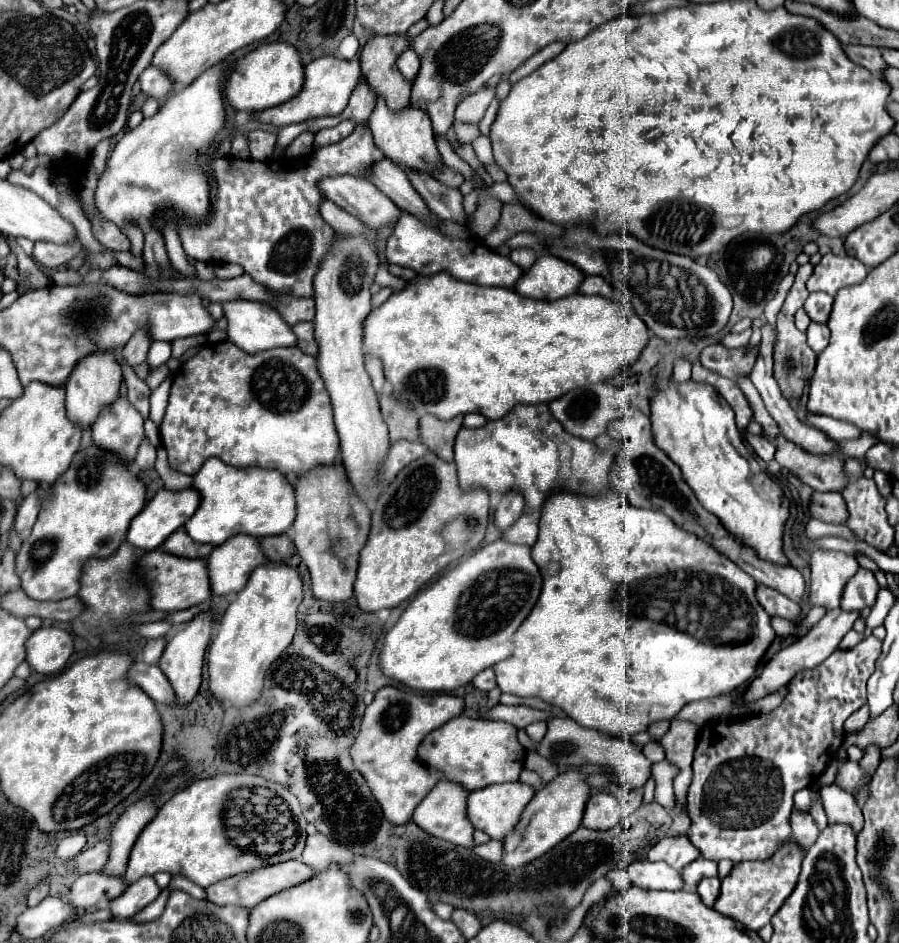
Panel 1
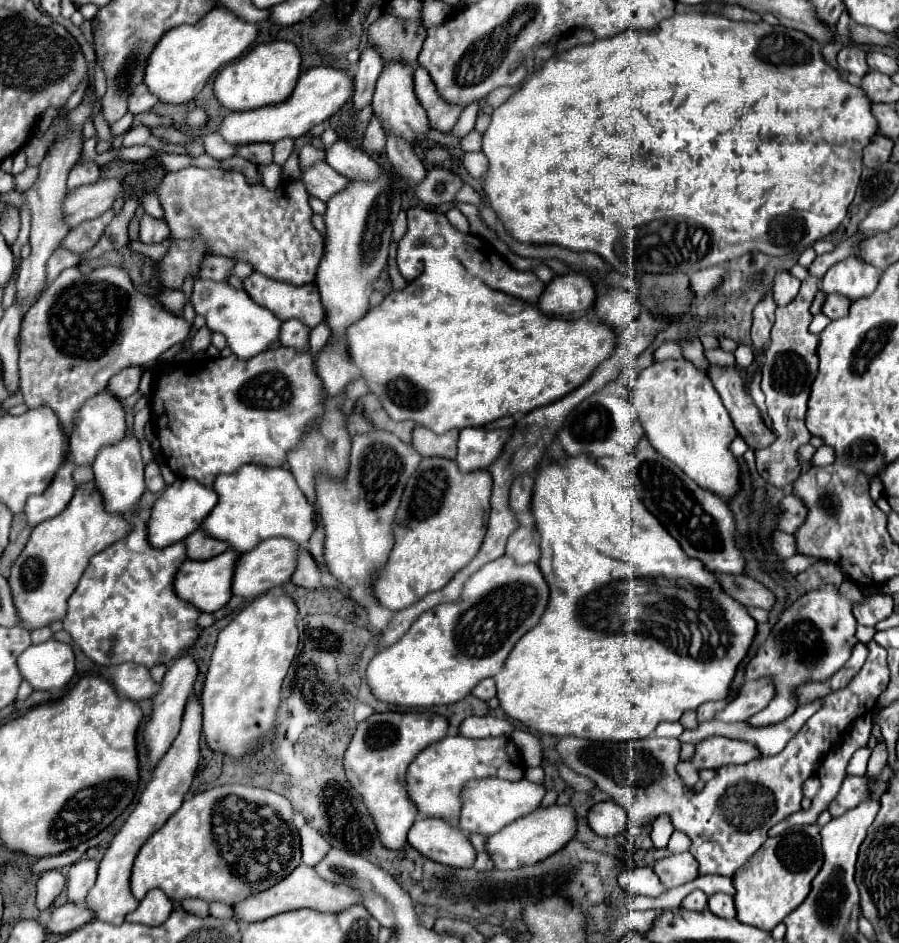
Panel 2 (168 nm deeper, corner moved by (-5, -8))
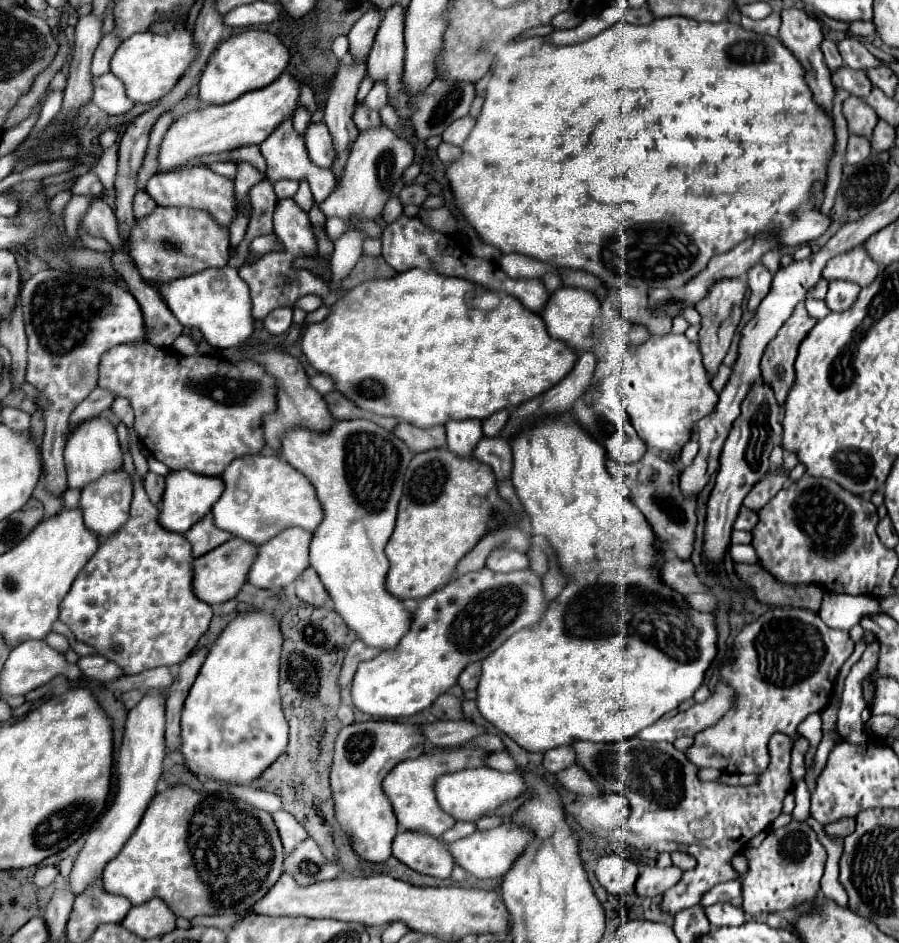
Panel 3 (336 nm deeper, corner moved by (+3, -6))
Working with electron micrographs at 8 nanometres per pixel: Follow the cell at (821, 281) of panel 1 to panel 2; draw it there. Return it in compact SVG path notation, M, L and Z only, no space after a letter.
M846 257L826 271L826 275L822 277L822 291L826 295L840 293L854 301L868 297L876 289L878 281L880 271L876 267L864 263L860 257Z

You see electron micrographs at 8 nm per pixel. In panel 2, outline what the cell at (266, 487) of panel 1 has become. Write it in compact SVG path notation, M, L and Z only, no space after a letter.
M244 465L232 475L218 475L214 481L214 491L218 493L218 503L210 511L210 515L202 521L200 527L210 537L216 537L218 541L228 541L230 549L238 553L246 553L248 549L254 549L260 541L270 537L288 537L298 545L304 545L314 531L314 511L312 511L314 507L298 489L292 473L284 467L272 469L272 467L260 467L260 465Z

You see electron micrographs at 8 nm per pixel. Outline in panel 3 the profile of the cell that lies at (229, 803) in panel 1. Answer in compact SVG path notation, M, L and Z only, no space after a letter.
M172 785L154 795L128 843L106 863L102 887L112 895L126 897L132 905L160 897L178 917L188 921L198 915L238 915L254 907L280 879L282 859L284 847L270 813L238 801L228 793L198 793L188 785Z

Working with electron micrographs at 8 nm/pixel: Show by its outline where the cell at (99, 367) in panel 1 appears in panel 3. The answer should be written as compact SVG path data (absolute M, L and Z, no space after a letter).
M90 419L72 431L72 437L64 449L64 465L68 475L68 489L84 489L88 483L100 479L106 473L122 469L122 451L118 445L116 429L106 419Z

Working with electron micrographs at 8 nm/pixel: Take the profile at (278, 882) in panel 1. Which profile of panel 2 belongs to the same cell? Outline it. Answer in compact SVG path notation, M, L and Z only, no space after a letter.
M298 865L284 881L280 881L280 885L274 885L272 889L266 889L264 893L256 893L256 897L248 897L248 901L240 901L240 905L234 905L232 909L240 921L252 923L252 921L262 921L276 913L284 913L284 911L292 911L292 909L300 909L300 907L312 907L318 911L340 913L356 903L360 903L358 891L350 889L348 885L336 885L336 883L324 881L312 867Z

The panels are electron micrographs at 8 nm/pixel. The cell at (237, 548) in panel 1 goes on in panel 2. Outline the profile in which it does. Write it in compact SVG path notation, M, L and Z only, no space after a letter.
M274 537L274 539L268 539L268 541L260 541L260 545L256 545L256 549L242 553L236 561L236 567L234 567L232 595L252 599L252 597L256 597L256 595L260 595L268 589L282 587L290 579L290 575L294 573L298 549L300 547L294 541L284 539L284 537Z

